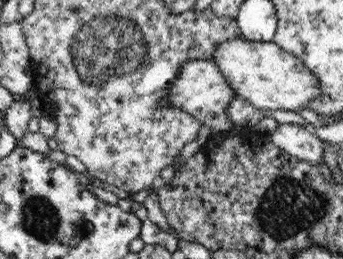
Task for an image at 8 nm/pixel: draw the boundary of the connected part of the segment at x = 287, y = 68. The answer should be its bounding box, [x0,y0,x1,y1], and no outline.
[212,36,322,113]

